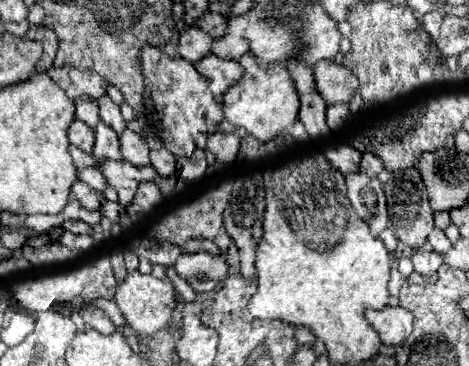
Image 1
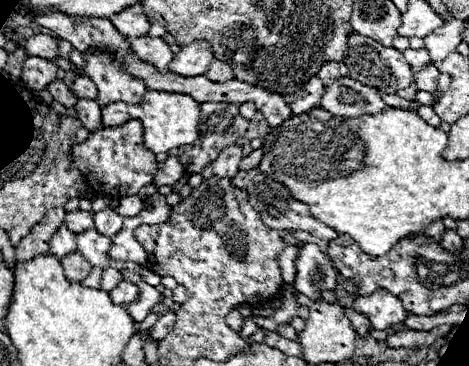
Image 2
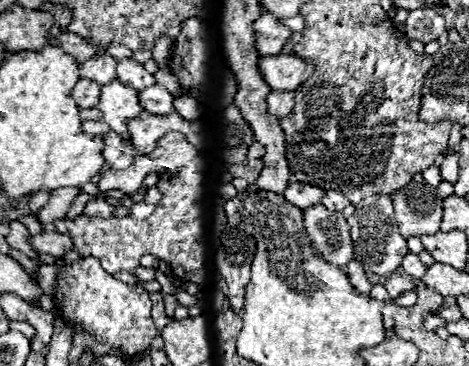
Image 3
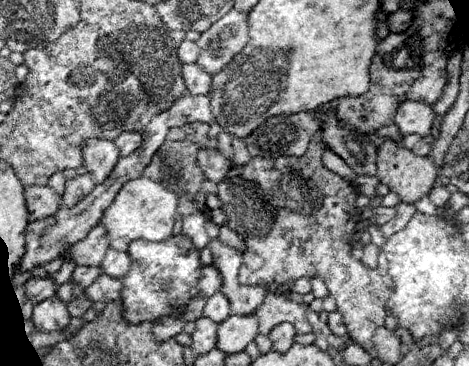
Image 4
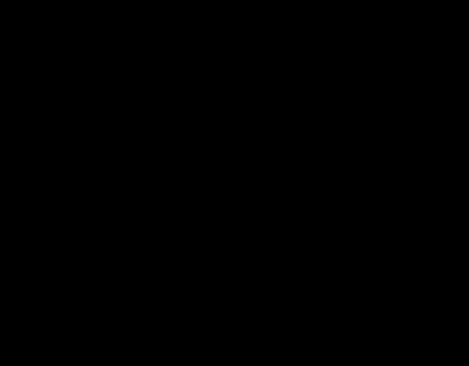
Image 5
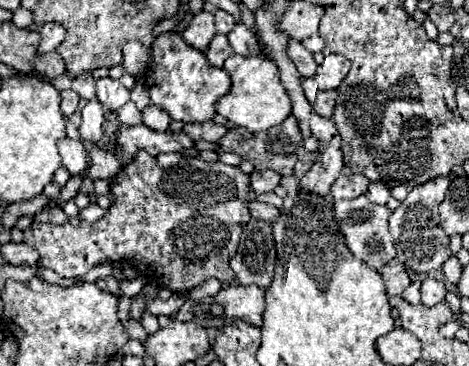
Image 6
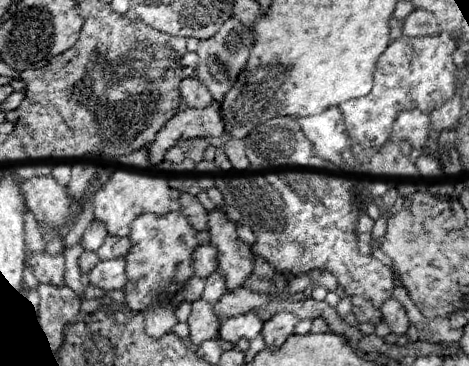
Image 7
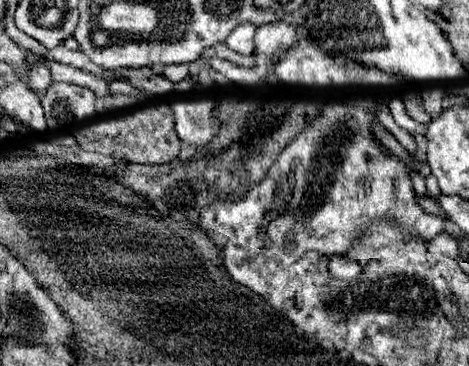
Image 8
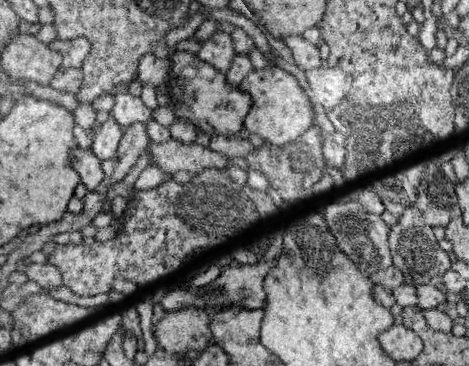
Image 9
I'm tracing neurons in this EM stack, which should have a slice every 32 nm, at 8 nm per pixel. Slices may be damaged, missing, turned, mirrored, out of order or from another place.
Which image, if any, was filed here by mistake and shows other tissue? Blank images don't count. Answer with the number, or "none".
8

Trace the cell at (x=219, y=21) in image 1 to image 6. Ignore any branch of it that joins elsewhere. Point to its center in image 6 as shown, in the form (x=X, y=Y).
(x=224, y=22)

